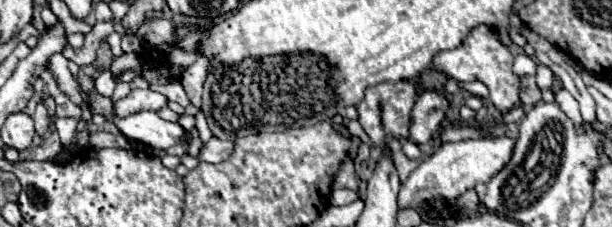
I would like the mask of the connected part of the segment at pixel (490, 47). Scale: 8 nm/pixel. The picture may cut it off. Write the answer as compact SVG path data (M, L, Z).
M488 26L474 28L466 36L466 42L462 42L462 46L454 50L444 50L442 54L434 56L434 66L446 72L450 78L456 78L458 82L476 82L478 80L486 84L490 92L490 100L500 112L508 112L514 104L520 102L520 96L518 96L520 78L512 72L512 64L514 64L514 56L510 54L510 50L504 44L496 40L494 32Z

